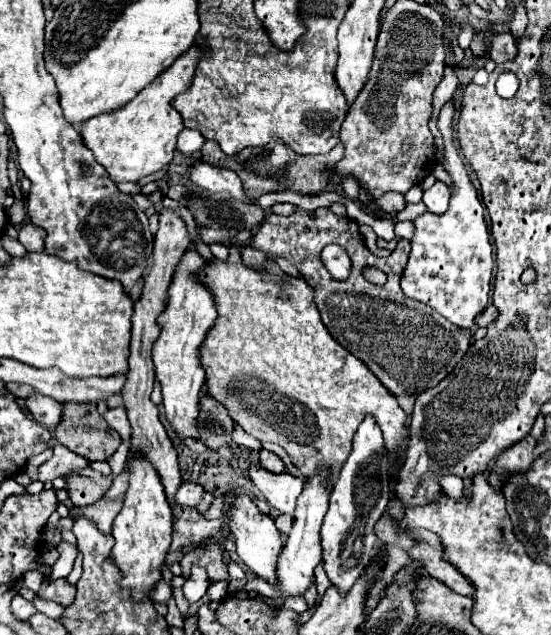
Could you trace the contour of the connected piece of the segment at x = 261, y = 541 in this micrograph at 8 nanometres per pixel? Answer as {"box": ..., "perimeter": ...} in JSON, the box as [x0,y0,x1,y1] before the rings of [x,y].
{"box":[228,495,286,585],"perimeter":[[[238,495],[238,499],[232,503],[232,509],[228,511],[228,523],[236,537],[236,553],[246,563],[246,567],[260,579],[278,585],[278,553],[282,553],[282,545],[286,543],[286,535],[280,533],[274,525],[274,519],[270,515],[264,515],[258,511],[254,501],[248,495]]]}

